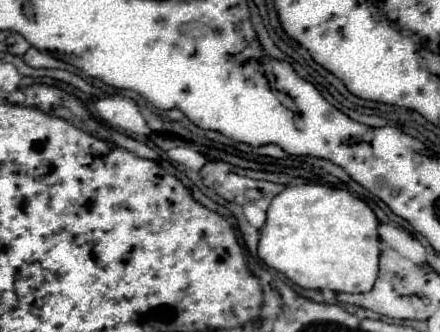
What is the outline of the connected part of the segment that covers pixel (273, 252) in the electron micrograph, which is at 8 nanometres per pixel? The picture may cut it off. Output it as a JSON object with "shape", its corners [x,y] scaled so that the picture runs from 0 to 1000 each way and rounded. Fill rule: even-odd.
{"shape":[[[673,557],[650,563],[632,581],[614,623],[600,690],[591,696],[586,768],[591,780],[645,822],[659,846],[691,870],[750,870],[759,883],[836,883],[859,834],[859,774],[864,774],[864,714],[859,660],[850,636],[814,593],[782,569],[759,569],[741,557]]]}

